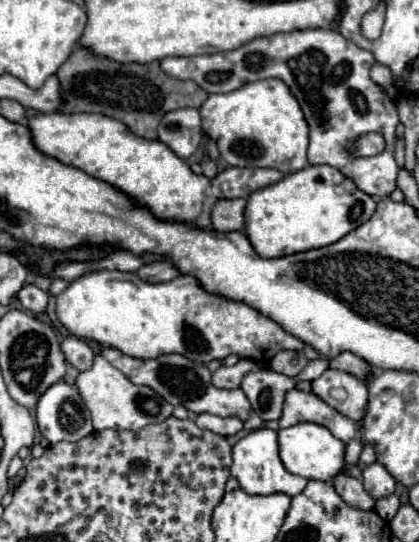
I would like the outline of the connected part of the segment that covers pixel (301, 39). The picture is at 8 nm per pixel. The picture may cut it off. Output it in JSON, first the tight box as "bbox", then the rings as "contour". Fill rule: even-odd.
{"bbox":[162,28,398,198],"contour":[[[314,28],[288,34],[272,34],[256,38],[232,52],[216,52],[208,56],[164,58],[162,70],[180,80],[194,80],[206,92],[232,92],[244,82],[262,78],[278,78],[288,84],[298,98],[310,126],[310,164],[328,164],[352,178],[360,190],[370,196],[386,198],[396,190],[398,164],[394,160],[394,128],[398,124],[396,102],[370,78],[374,56],[346,40],[338,30]],[[366,132],[378,132],[386,140],[384,152],[370,158],[350,158],[348,146]]]}

